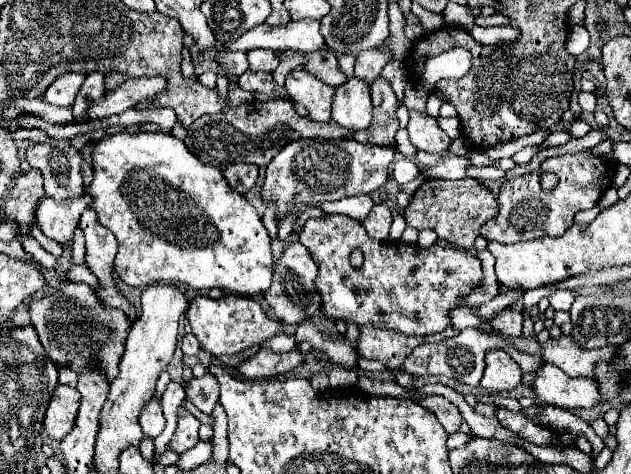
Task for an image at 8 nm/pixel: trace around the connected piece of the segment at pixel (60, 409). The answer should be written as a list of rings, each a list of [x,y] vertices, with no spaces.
[[[58,385],[58,389],[54,391],[54,397],[48,405],[44,423],[42,423],[46,433],[52,439],[62,441],[70,433],[70,429],[74,427],[76,415],[78,415],[78,405],[80,405],[78,391],[74,387]]]

